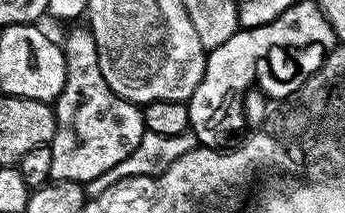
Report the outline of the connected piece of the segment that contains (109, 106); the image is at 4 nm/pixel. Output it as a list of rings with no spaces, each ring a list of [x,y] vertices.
[[[76,25],[80,26],[74,27],[62,41],[66,84],[54,103],[56,131],[50,143],[50,179],[87,184],[90,180],[98,180],[102,172],[110,172],[114,164],[122,164],[122,160],[138,148],[146,131],[143,109],[137,103],[118,96],[110,84],[106,84],[92,31],[87,25]]]

